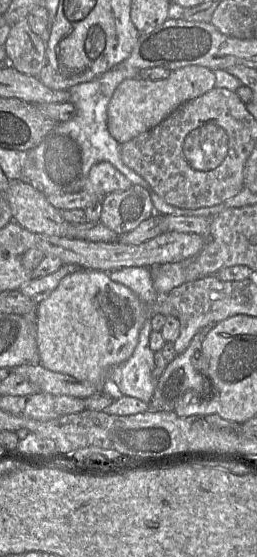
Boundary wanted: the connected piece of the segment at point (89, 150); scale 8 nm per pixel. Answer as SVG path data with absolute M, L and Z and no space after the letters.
M124 65L105 72L101 76L69 89L69 102L75 106L75 114L69 120L59 122L53 131L36 147L22 152L22 178L34 185L43 194L69 194L82 191L90 169L93 165L106 161L112 164L132 184L139 185L148 191L154 212L162 215L203 216L213 218L225 209L225 203L199 209L180 209L160 198L140 175L126 166L120 154L119 144L107 128L107 108L120 83L126 79L136 78L140 70Z

